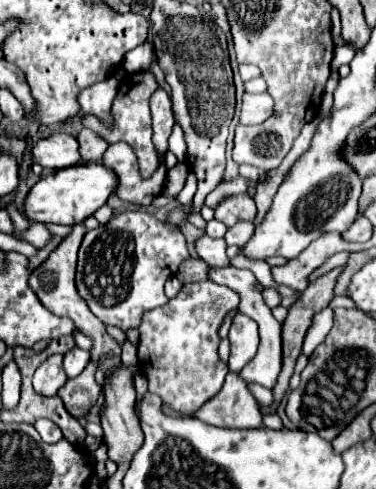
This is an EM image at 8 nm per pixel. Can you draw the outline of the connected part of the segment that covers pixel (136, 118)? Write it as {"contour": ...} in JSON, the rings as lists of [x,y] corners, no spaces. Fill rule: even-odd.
{"contour":[[[138,71],[132,75],[126,75],[120,81],[120,89],[118,95],[112,103],[112,127],[106,127],[98,117],[86,115],[84,117],[84,127],[96,131],[100,137],[104,137],[108,143],[116,143],[116,141],[126,141],[128,145],[134,147],[136,155],[138,155],[138,163],[140,163],[140,173],[142,177],[150,177],[158,165],[160,165],[160,157],[158,151],[152,143],[152,127],[150,127],[150,107],[148,107],[148,99],[152,97],[152,93],[158,89],[158,81],[154,77],[152,71]]]}

